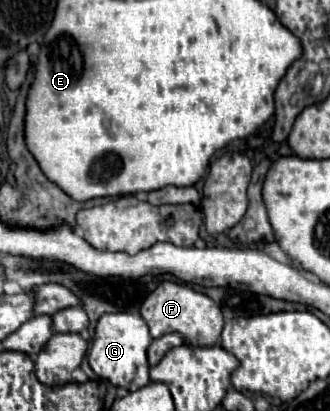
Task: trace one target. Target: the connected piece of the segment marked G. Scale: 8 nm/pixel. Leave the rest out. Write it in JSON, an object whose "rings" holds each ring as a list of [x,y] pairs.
{"rings":[[[128,312],[102,314],[96,326],[96,338],[88,352],[88,364],[100,378],[110,380],[114,386],[122,386],[130,392],[138,390],[150,382],[148,360],[146,360],[146,350],[150,342],[152,336],[142,316],[128,314]]]}

